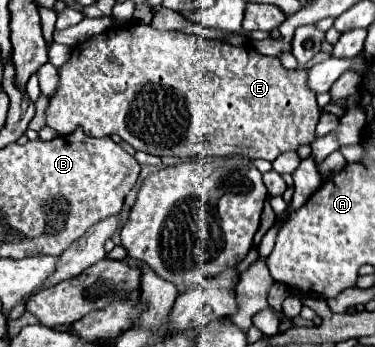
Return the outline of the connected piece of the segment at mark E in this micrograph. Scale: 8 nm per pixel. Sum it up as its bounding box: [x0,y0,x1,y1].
[46,22,330,162]

